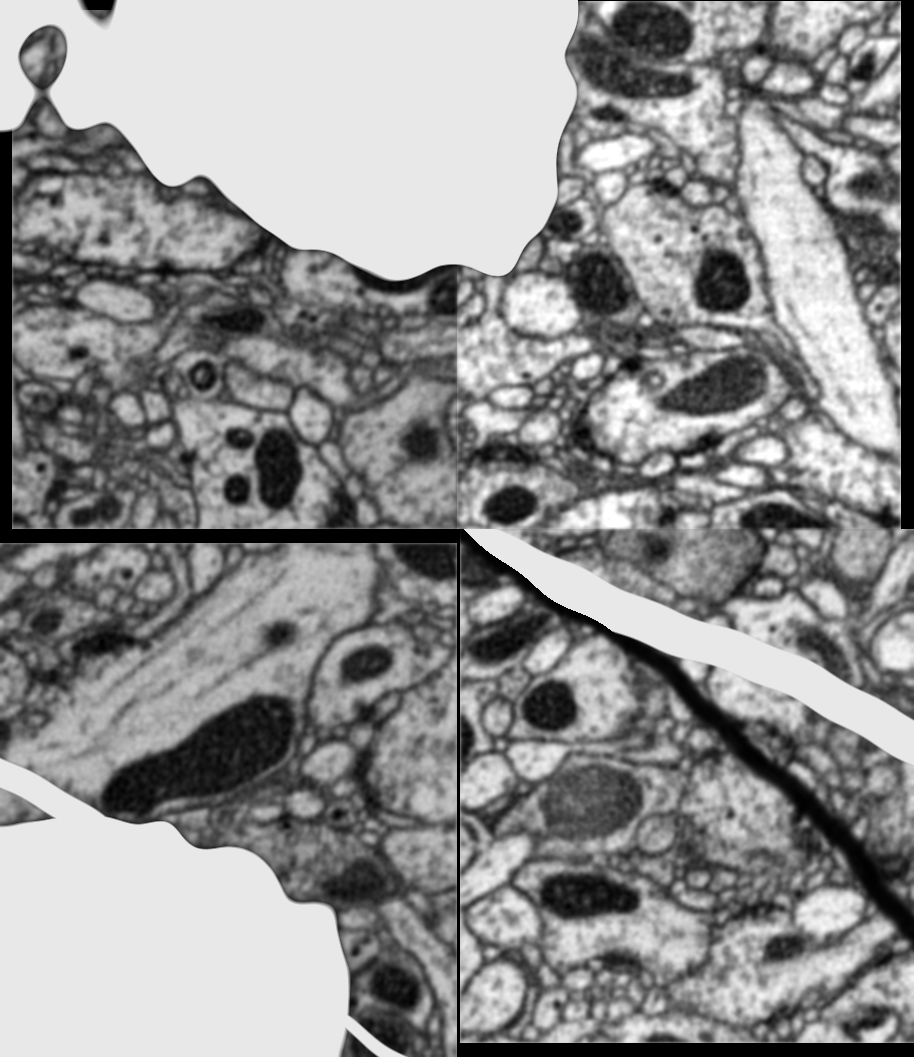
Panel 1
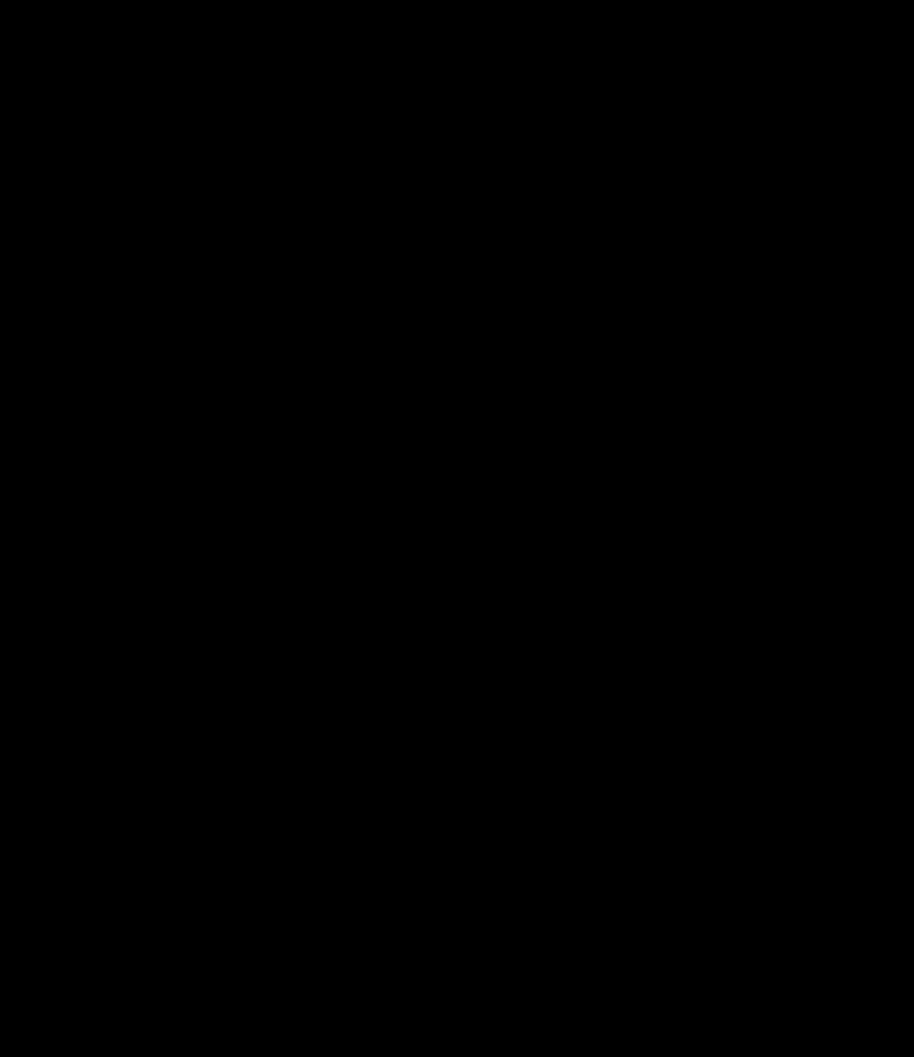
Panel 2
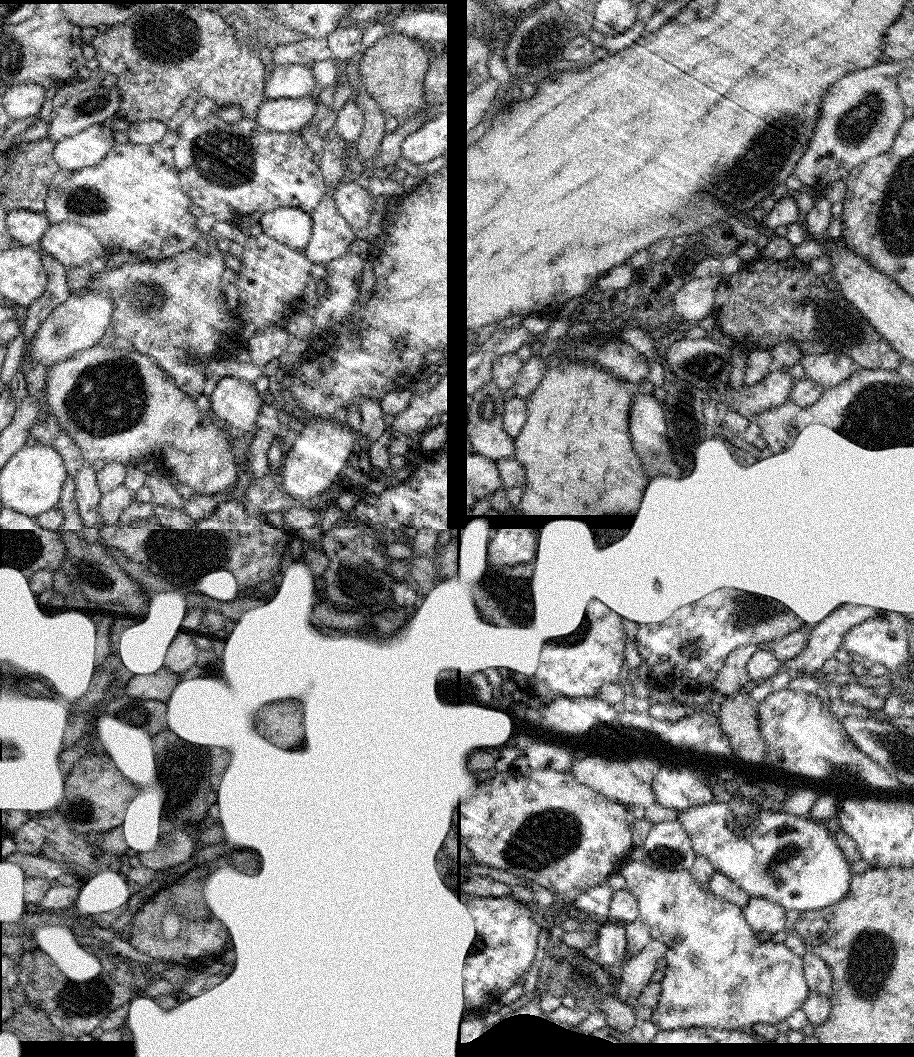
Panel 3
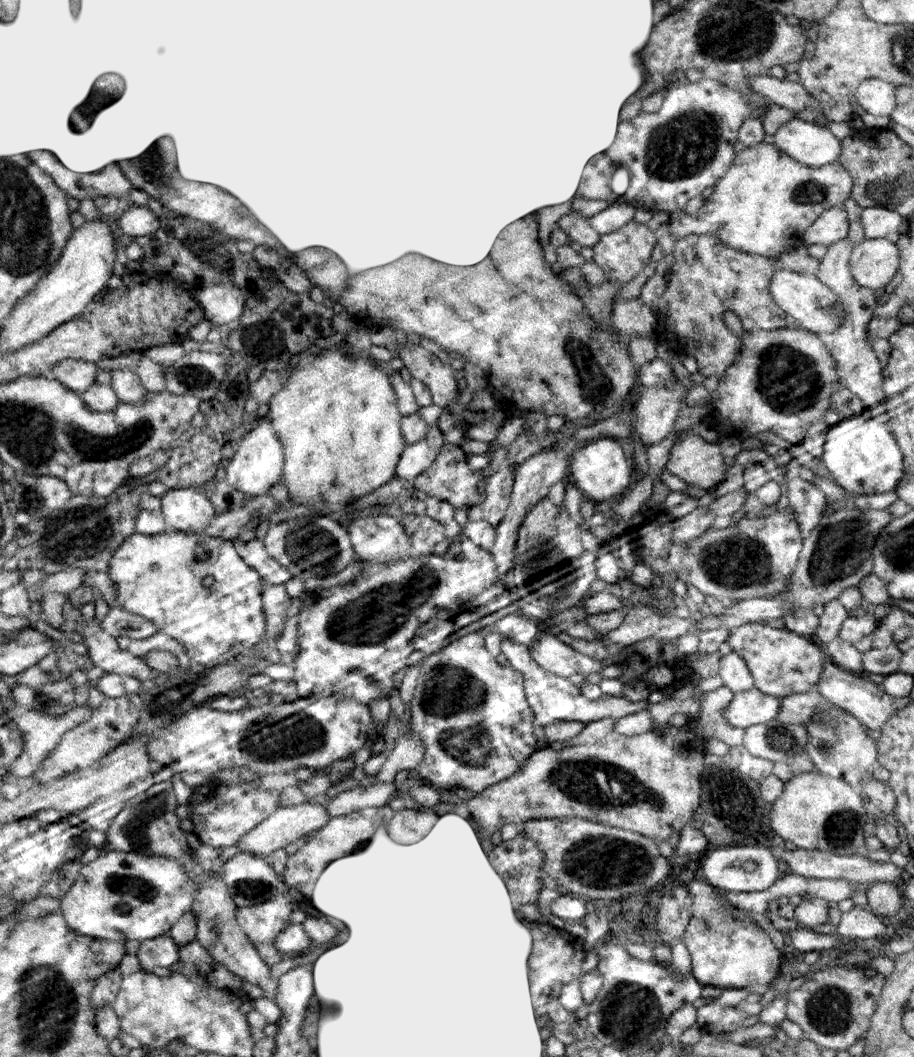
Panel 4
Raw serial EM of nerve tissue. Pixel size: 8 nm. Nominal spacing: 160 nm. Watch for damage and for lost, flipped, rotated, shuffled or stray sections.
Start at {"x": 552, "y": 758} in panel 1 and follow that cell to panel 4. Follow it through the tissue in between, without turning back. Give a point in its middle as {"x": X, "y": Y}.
{"x": 833, "y": 224}

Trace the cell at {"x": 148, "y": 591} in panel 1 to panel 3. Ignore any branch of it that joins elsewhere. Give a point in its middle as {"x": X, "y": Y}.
{"x": 616, "y": 13}

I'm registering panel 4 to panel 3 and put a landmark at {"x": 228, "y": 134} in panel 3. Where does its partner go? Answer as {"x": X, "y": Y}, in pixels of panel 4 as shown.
{"x": 674, "y": 127}

